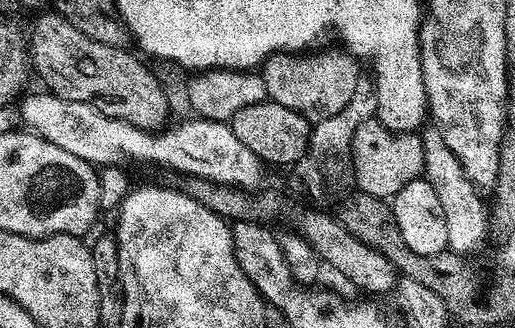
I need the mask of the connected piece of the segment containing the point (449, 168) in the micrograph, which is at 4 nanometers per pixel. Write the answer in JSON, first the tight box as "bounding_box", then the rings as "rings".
{"bounding_box":[423,133,486,257],"rings":[[[437,133],[423,138],[424,159],[426,169],[424,178],[436,189],[436,197],[440,197],[440,205],[444,208],[444,221],[448,224],[448,248],[453,254],[469,257],[473,251],[482,247],[486,239],[486,215],[480,204],[474,200],[475,192],[459,167],[457,159],[442,143],[442,136]]]}

